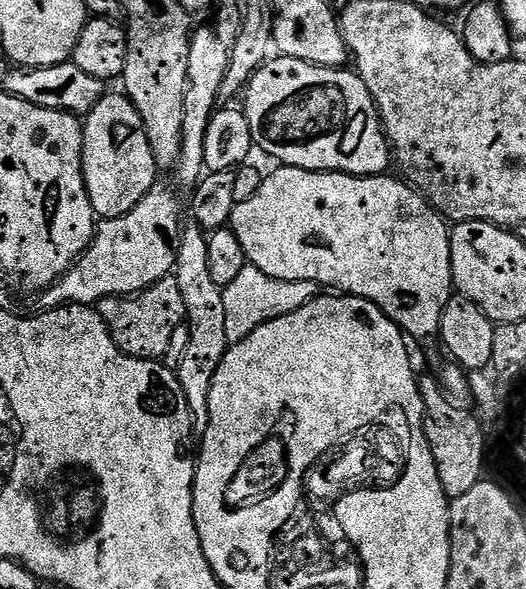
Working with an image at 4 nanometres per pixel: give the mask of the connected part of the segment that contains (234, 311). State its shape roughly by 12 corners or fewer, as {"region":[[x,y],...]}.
{"region":[[247,265],[222,292],[231,344],[319,297]]}

